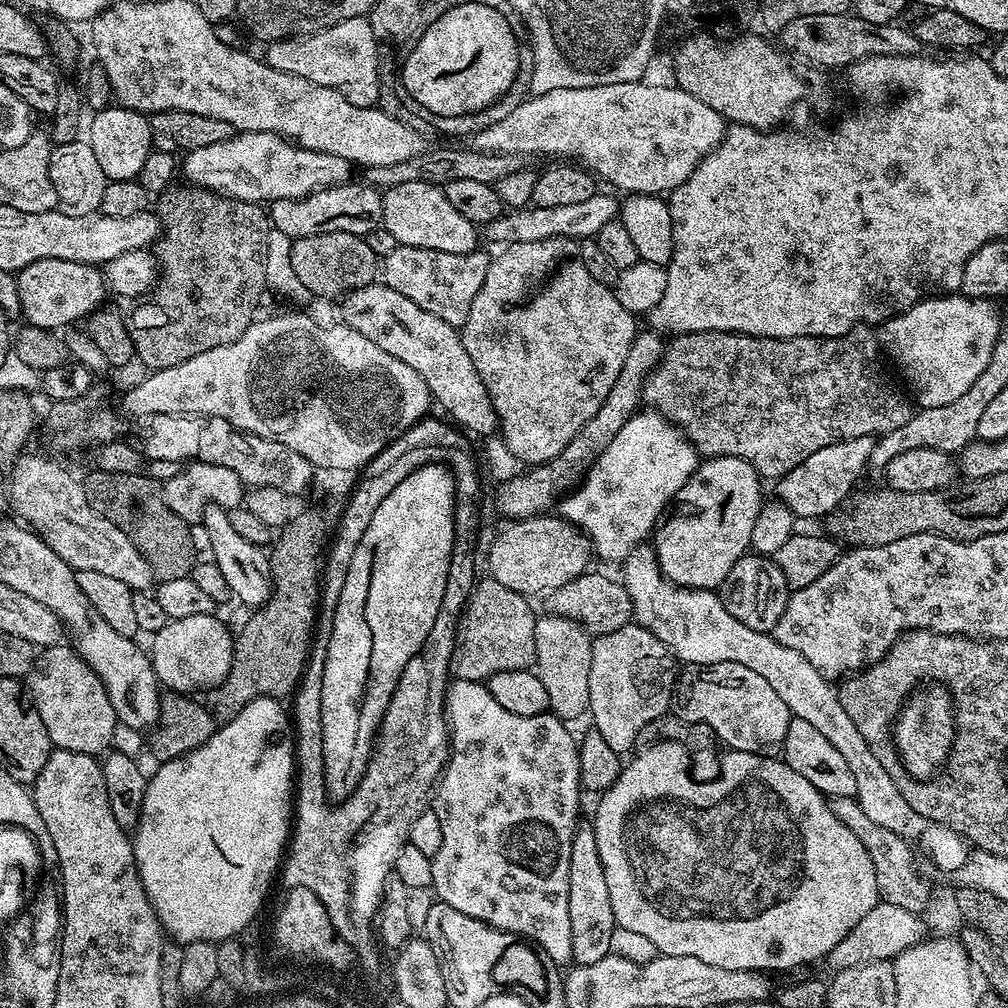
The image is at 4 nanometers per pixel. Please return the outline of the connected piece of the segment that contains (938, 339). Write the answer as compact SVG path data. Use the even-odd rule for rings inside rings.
M963 294L933 296L879 325L878 343L883 355L900 367L903 383L910 392L912 387L911 395L914 400L916 395L920 408L947 406L962 398L982 374L1002 323L999 310L992 304L991 299Z

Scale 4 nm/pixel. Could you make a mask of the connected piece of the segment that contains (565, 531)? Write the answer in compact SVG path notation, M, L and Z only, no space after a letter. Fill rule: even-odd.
M537 514L506 526L488 550L489 575L502 586L532 598L534 594L550 594L589 569L591 544L572 524L557 515Z

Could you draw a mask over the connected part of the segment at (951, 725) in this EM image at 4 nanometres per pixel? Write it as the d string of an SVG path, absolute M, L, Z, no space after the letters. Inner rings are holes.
M935 682L917 687L904 701L890 731L892 743L908 775L915 781L933 779L947 765L956 737L956 714L951 693L943 684Z

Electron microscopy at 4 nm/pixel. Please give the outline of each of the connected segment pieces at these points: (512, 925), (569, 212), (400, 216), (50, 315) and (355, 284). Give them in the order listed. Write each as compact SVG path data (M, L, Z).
M453 679L444 689L444 719L447 720L450 737L450 751L447 765L434 788L430 800L431 811L438 814L438 822L442 825L442 846L438 846L438 854L432 859L433 882L431 889L435 899L446 906L454 906L462 914L470 914L470 918L478 918L490 926L503 932L513 932L525 936L533 942L558 966L573 963L572 947L570 946L570 842L574 838L574 830L578 823L576 815L580 812L580 771L578 770L578 740L568 733L569 725L551 711L533 716L510 714L494 697L491 696L487 683L478 680Z
M604 190L597 191L594 198L586 202L574 202L570 206L546 206L538 208L529 206L505 211L498 218L494 218L486 226L486 232L494 243L499 246L517 244L518 242L536 242L542 238L554 238L555 236L568 236L577 242L594 238L606 222L617 219L617 197L607 196Z
M401 182L399 186L383 189L382 214L383 228L394 234L398 244L418 246L422 250L446 250L448 254L466 254L477 251L477 225L472 224L454 205L447 200L443 187L435 184Z
M42 258L15 273L20 299L20 316L39 328L63 330L83 321L105 303L104 273L97 265L66 262L62 258Z
M341 232L310 234L310 238L298 238L292 241L290 263L294 266L294 274L298 274L298 279L302 281L302 286L306 286L306 290L310 290L316 298L319 296L343 297L355 288L364 288L367 284L373 283L378 276L378 258L368 247L365 237Z

